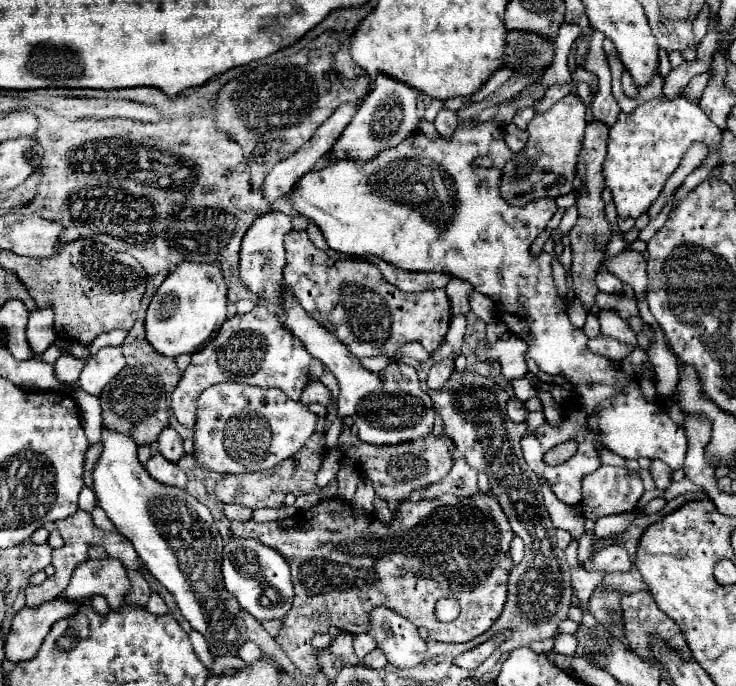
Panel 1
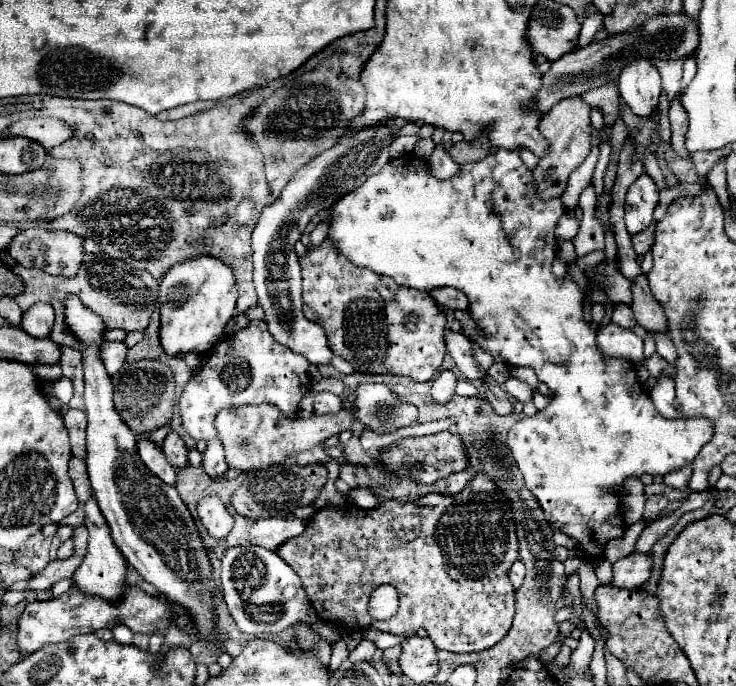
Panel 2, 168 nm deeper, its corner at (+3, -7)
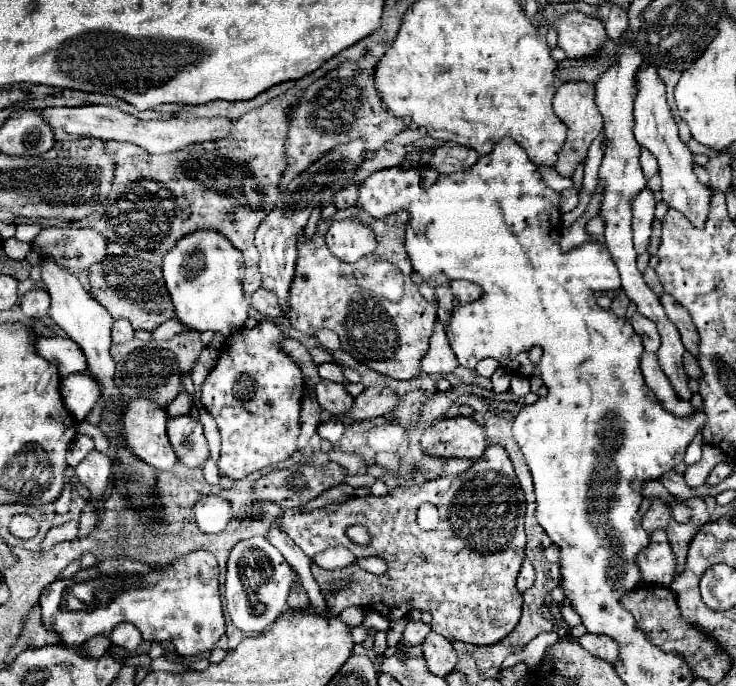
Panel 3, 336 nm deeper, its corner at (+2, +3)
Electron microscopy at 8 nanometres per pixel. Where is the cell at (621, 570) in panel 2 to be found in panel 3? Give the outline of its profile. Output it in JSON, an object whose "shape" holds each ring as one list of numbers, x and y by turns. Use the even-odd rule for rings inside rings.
{"shape":[[662,529,650,535,650,545,642,549,636,557,636,565,646,583,670,585,674,579,674,553,670,549,668,537]]}

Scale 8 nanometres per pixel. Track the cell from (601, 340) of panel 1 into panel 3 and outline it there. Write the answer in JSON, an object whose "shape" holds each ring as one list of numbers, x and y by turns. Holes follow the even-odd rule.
{"shape":[[618,295,618,297,612,299,612,307,610,307,610,311,612,311,616,317,626,317,628,303,630,303,630,299,628,299,626,295]]}

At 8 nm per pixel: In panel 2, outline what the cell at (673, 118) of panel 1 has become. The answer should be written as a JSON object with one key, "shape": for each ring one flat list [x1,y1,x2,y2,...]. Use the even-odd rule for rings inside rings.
{"shape":[[641,175,627,191,625,225,629,235,641,233,651,225,653,209,657,207,657,185,649,175]]}

